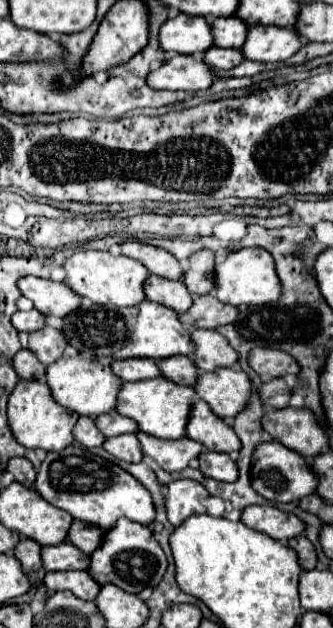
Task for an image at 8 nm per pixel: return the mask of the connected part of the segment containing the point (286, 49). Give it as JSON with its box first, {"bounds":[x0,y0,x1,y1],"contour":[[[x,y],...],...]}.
{"bounds":[240,26,300,62],"contour":[[[254,26],[248,30],[246,42],[240,48],[246,60],[284,62],[300,48],[300,36],[288,28]]]}

